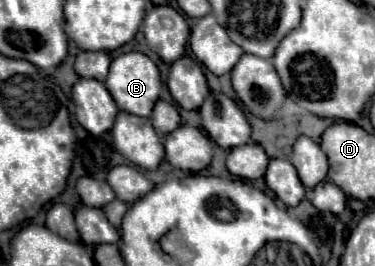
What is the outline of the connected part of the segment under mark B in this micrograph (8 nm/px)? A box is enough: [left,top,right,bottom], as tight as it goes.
[105,51,161,117]

